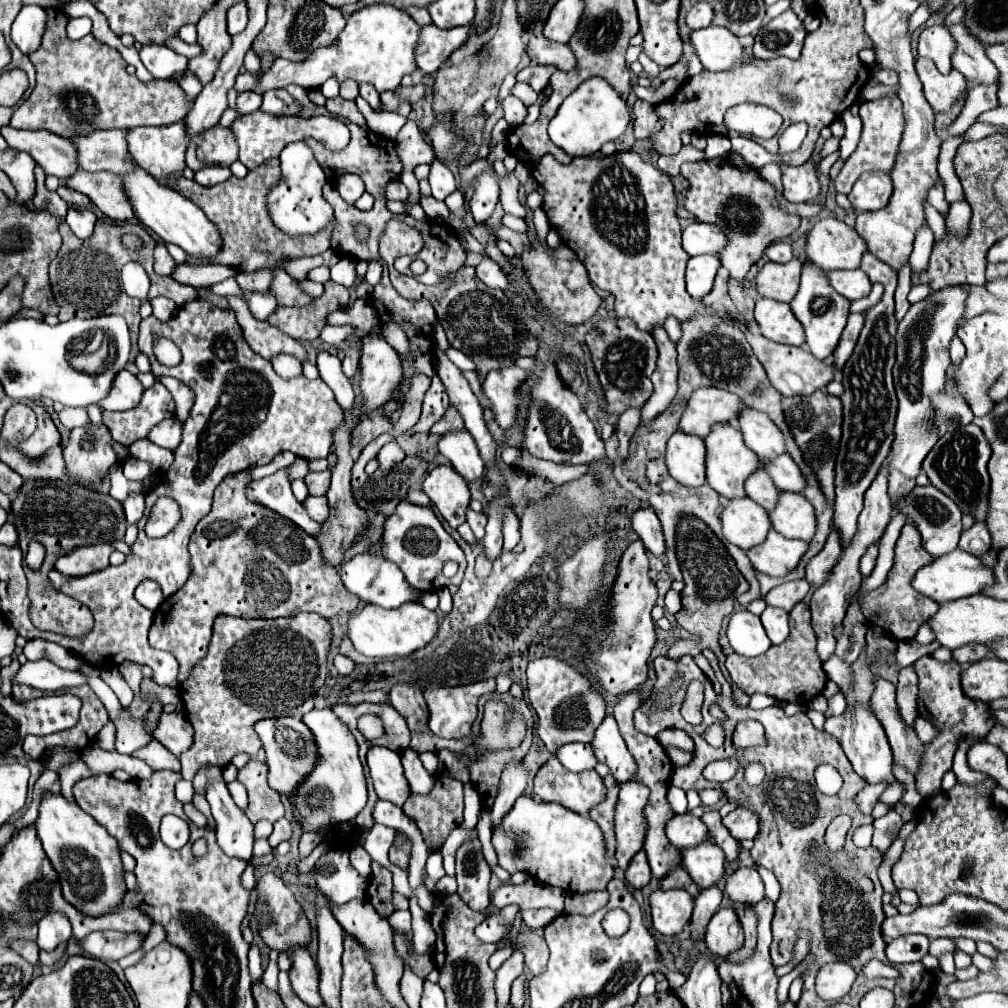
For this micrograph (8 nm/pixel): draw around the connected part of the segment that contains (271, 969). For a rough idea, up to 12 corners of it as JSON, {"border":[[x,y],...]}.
{"border":[[271,949],[269,967],[265,969],[263,979],[267,987],[277,991],[277,957],[279,951]]}

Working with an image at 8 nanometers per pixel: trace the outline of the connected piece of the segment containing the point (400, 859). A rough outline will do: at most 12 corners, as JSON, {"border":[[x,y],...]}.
{"border":[[409,845],[391,847],[389,861],[399,869],[409,869]]}

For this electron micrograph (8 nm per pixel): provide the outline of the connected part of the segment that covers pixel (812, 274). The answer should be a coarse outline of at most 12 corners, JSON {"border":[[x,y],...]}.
{"border":[[813,261],[789,303],[807,345],[827,359],[843,333],[851,301]]}

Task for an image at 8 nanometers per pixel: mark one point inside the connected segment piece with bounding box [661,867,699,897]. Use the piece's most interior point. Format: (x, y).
(678, 877)

